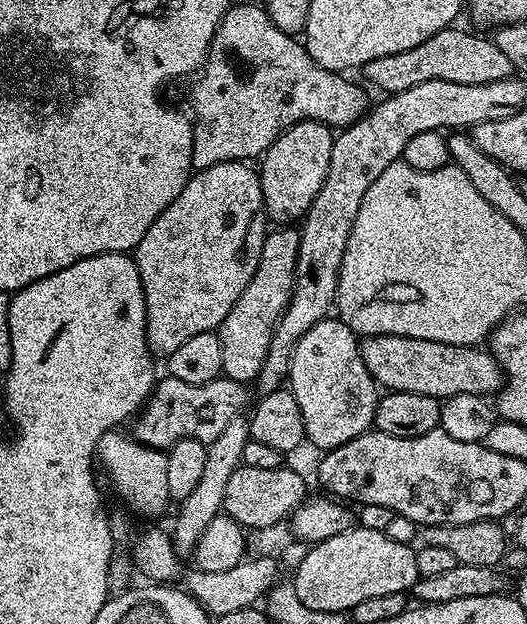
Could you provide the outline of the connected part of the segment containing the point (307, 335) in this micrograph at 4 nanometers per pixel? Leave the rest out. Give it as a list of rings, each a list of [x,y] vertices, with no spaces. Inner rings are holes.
[[[336,316],[311,324],[299,336],[295,352],[291,352],[287,389],[299,404],[308,445],[318,446],[318,451],[347,444],[373,426],[379,387],[363,364],[358,335]]]

